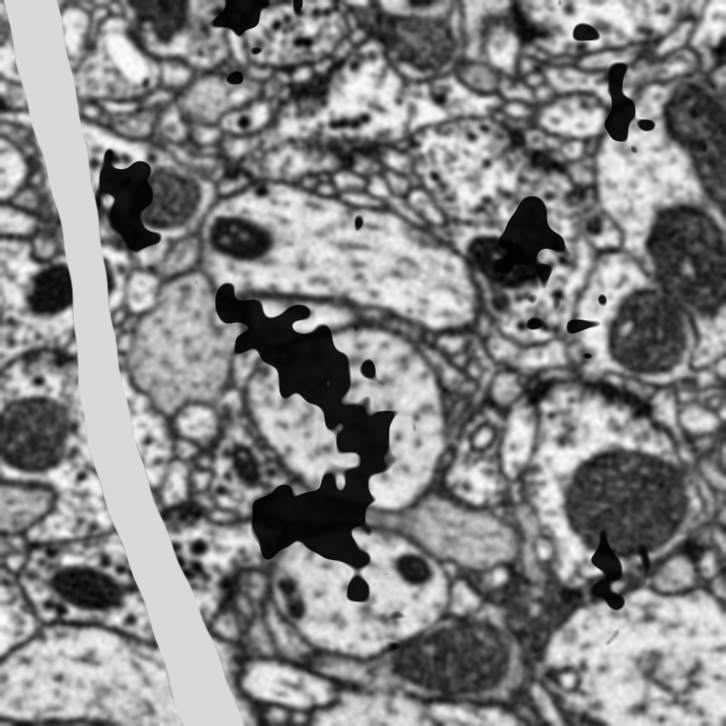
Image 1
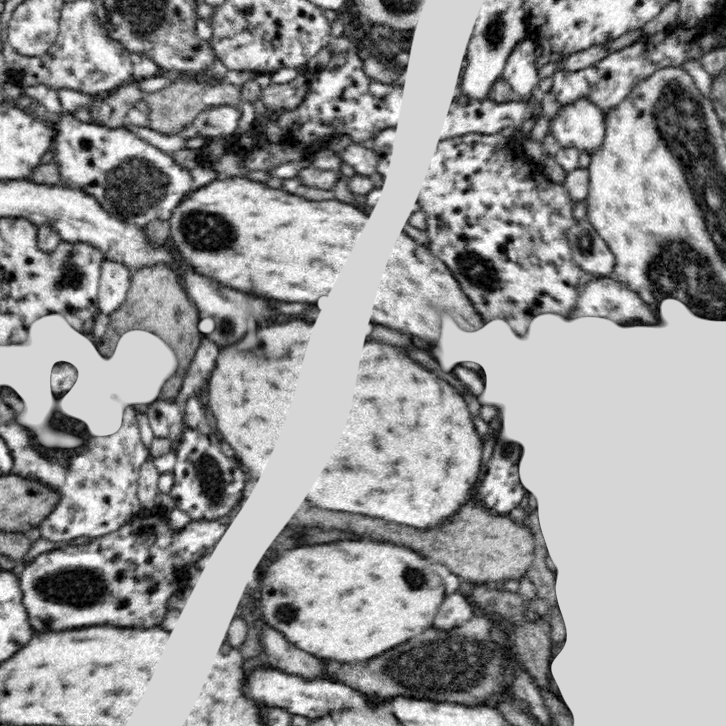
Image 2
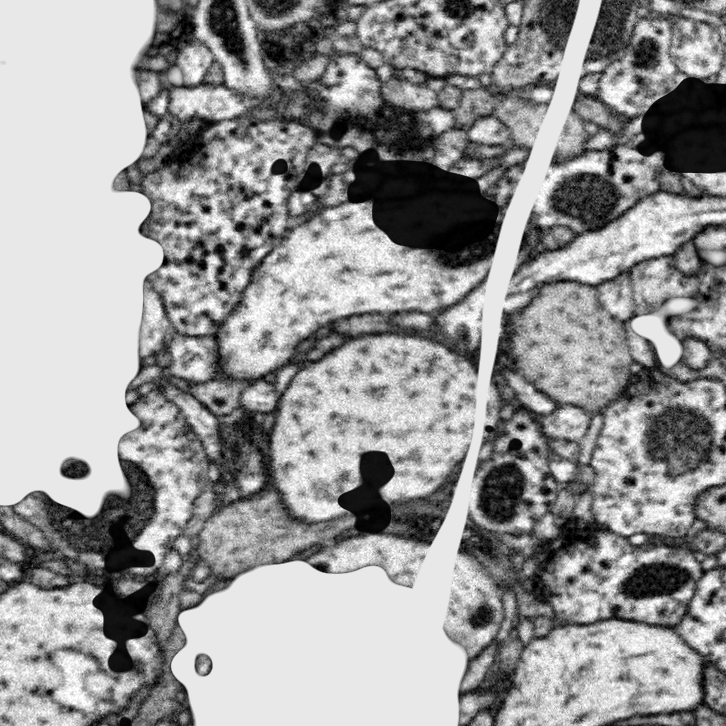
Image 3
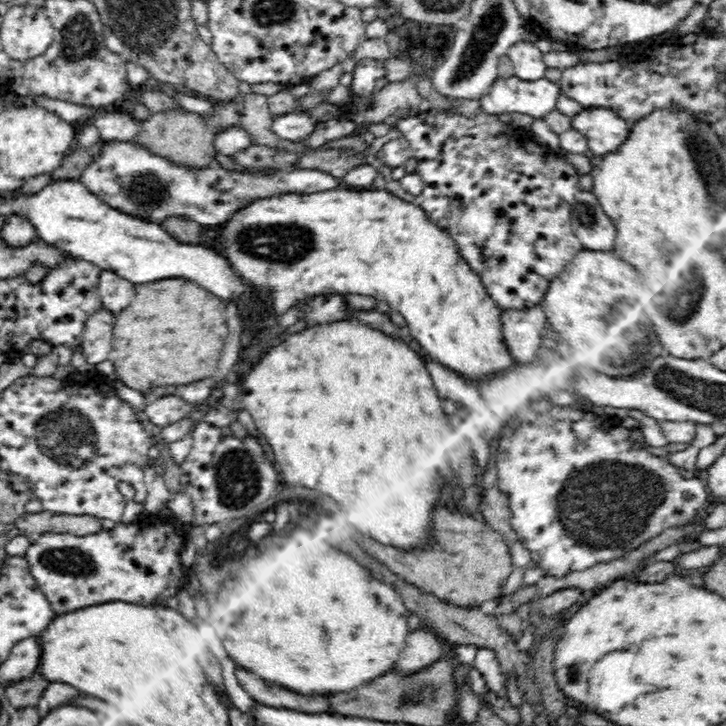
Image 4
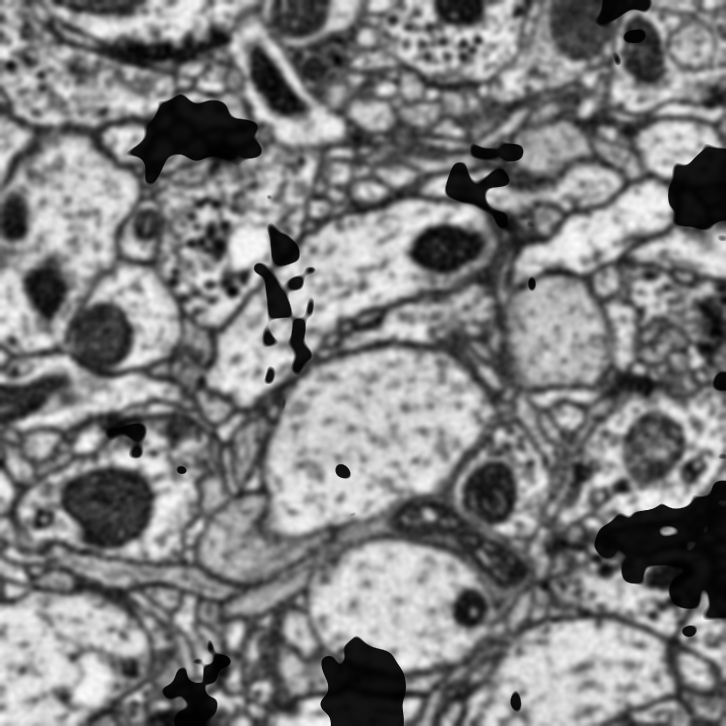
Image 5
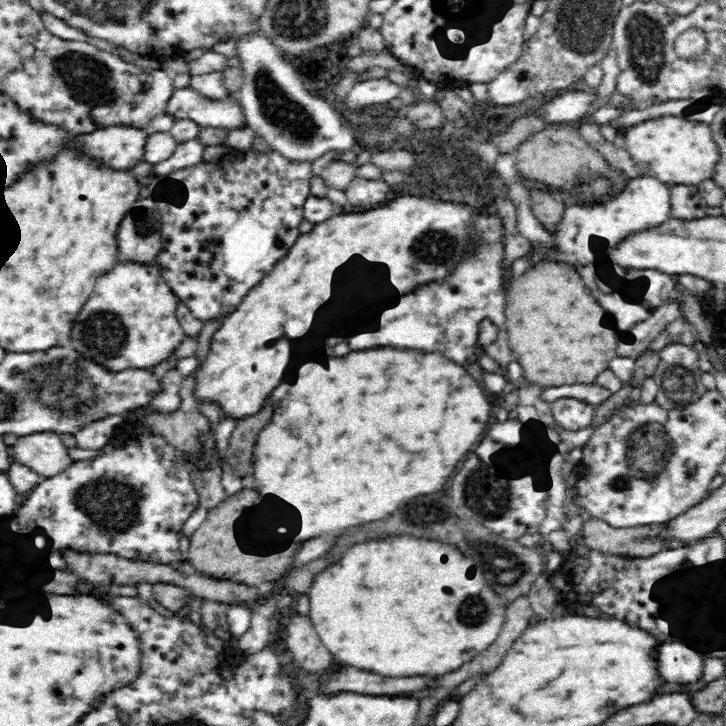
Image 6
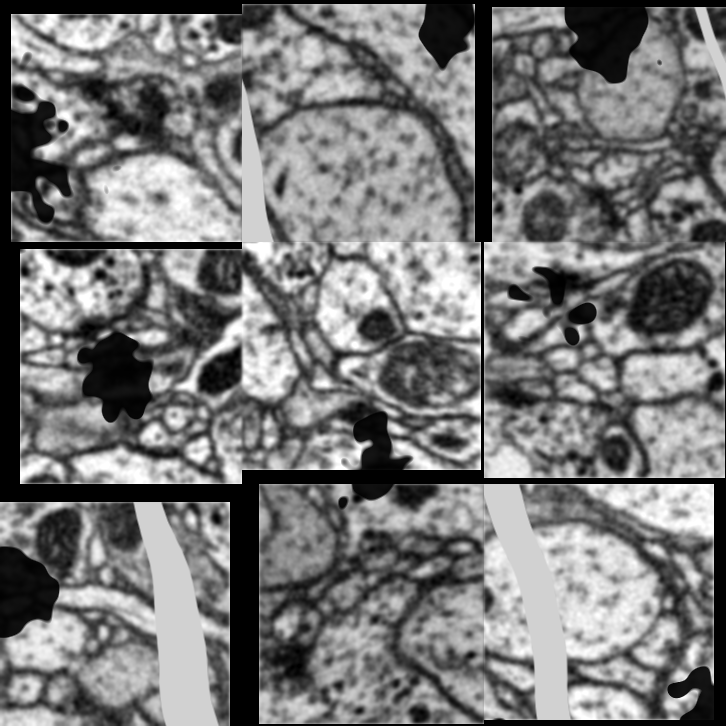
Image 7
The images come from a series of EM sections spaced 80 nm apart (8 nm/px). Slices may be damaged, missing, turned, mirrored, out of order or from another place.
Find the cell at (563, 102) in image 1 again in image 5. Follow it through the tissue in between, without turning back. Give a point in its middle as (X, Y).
(127, 143)

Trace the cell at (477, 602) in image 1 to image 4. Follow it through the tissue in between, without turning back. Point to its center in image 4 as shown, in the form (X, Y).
(422, 649)

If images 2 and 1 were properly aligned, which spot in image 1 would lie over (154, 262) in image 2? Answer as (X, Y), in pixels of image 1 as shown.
(191, 268)

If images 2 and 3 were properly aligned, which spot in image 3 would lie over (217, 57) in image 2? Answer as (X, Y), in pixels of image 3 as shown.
(493, 62)

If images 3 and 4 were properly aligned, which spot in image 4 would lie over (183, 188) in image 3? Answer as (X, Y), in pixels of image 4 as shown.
(530, 175)

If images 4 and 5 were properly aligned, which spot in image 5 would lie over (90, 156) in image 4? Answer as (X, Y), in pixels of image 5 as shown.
(626, 161)

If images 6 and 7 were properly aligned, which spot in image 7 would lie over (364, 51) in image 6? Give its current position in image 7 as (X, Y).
(164, 301)

